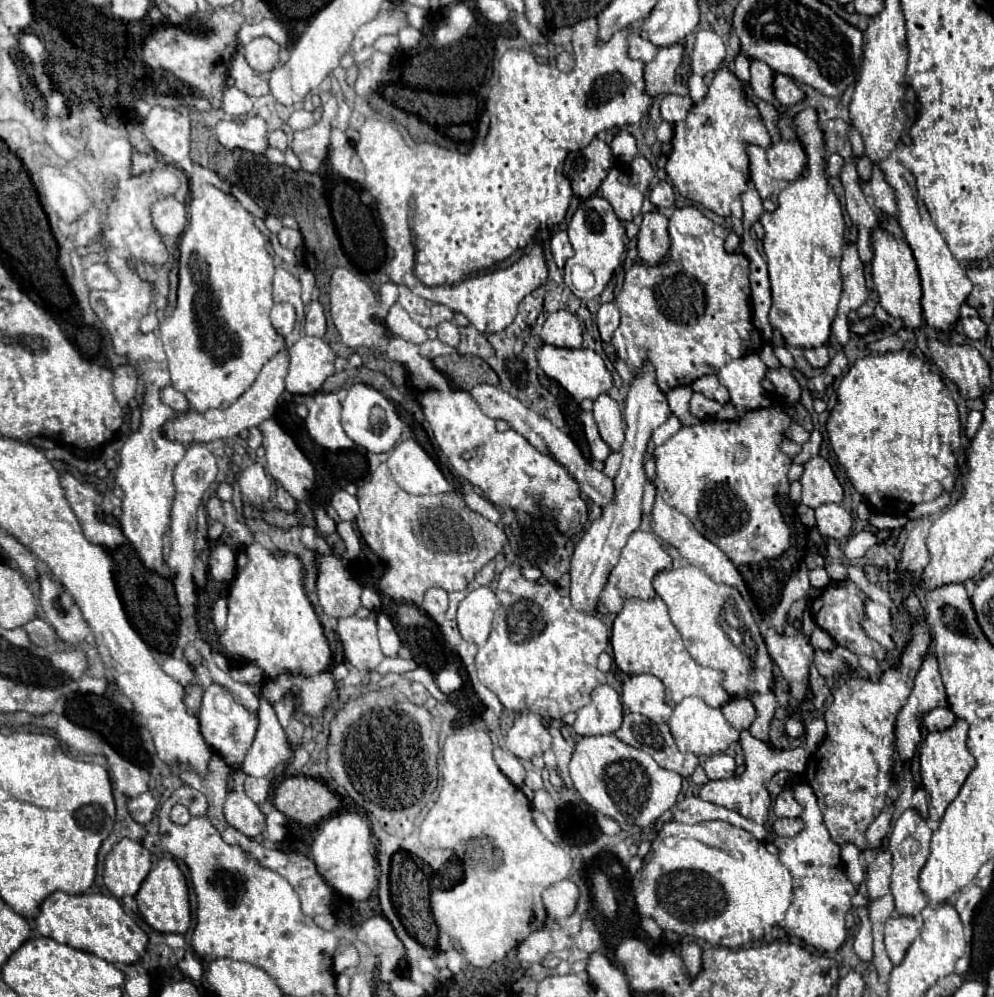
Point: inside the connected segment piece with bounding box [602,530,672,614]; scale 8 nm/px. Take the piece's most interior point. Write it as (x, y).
(643, 557)

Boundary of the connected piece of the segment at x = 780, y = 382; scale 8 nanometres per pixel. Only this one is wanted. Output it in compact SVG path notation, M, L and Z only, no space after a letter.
M778 366L778 368L768 368L766 370L766 378L774 384L776 392L780 396L784 396L788 402L796 402L802 394L802 386L796 380L794 372L786 366Z

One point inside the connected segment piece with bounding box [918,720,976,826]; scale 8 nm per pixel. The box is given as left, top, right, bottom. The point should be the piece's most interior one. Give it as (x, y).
(945, 762)

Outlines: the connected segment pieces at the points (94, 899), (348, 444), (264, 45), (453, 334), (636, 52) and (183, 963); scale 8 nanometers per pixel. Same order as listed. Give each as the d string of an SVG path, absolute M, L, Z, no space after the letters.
M54 892L42 904L34 918L34 928L38 934L52 938L60 944L96 954L112 964L134 964L146 950L146 932L124 912L118 898L109 894L86 892L66 894Z
M316 392L308 396L308 416L306 428L310 436L328 450L346 450L352 448L354 442L344 434L340 426L340 400L334 392Z
M266 36L254 38L248 46L244 46L246 62L250 64L250 68L254 72L268 72L268 70L276 68L278 52L280 52L280 46Z
M442 322L438 328L438 340L442 340L444 344L448 346L458 346L460 342L460 332L458 332L458 326L454 322Z
M630 34L630 56L634 60L642 60L646 64L656 56L656 52L658 52L658 48L652 42L648 42L646 38L642 38L638 34Z
M186 953L186 956L178 963L181 973L190 980L202 980L204 978L204 966L195 955Z

